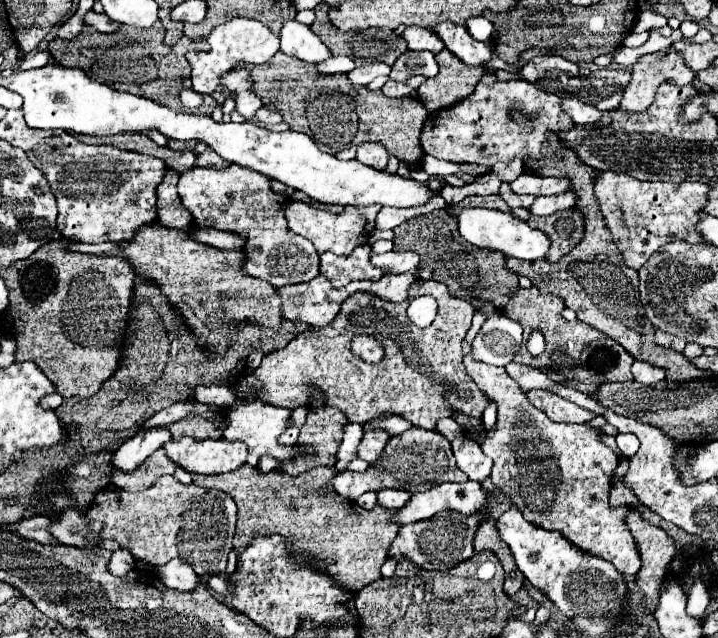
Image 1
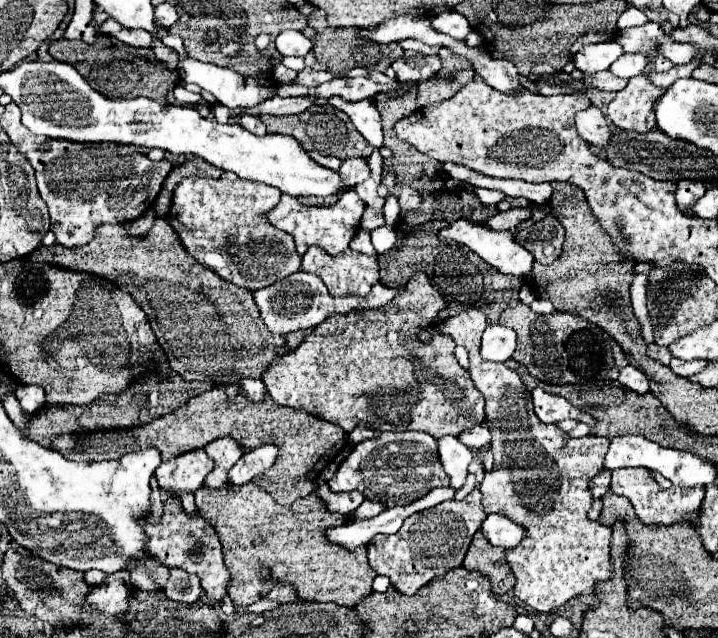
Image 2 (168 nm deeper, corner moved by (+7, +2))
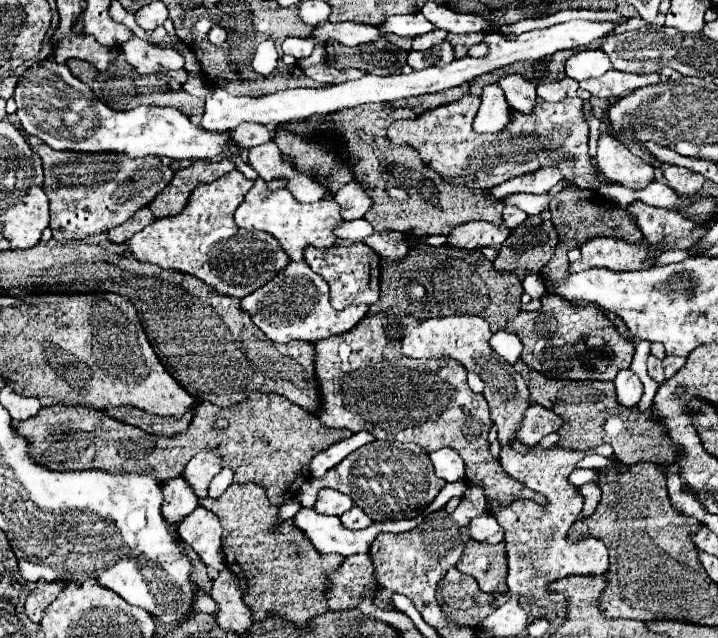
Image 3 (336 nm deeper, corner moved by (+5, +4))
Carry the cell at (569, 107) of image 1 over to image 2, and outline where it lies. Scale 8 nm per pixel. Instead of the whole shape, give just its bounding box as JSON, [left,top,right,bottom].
[575,105,611,147]

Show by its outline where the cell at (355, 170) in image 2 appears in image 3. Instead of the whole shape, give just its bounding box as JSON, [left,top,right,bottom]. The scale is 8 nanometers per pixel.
[333,181,371,221]

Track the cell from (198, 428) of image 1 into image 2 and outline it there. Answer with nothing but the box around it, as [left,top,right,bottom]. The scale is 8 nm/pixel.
[51,385,349,507]

